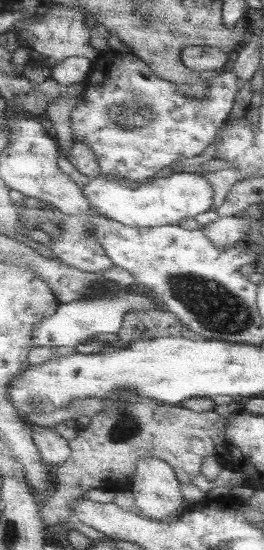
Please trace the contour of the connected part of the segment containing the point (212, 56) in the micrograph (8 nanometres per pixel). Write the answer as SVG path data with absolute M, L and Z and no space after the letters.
M190 46L183 52L183 60L188 68L194 69L196 72L212 72L215 70L220 73L232 65L230 53L212 47Z

